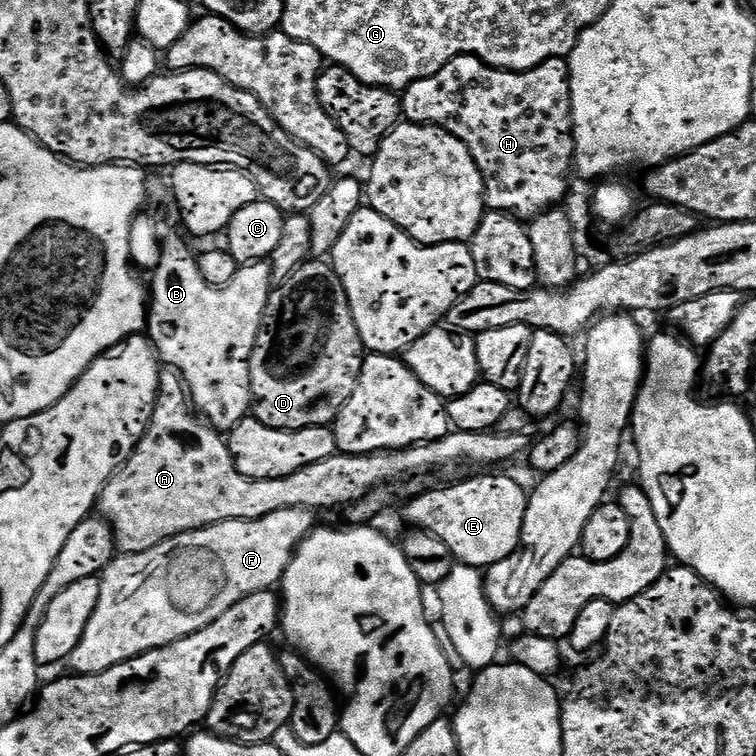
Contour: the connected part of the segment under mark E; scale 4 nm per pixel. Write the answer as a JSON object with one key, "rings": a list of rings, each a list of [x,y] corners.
{"rings":[[[476,476],[414,497],[405,506],[404,516],[413,529],[442,538],[459,563],[487,570],[519,548],[528,498],[526,488],[524,492],[523,486],[508,476]]]}

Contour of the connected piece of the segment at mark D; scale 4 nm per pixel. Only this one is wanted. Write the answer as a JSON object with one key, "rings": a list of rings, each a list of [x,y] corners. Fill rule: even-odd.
{"rings":[[[320,258],[309,259],[308,263],[298,270],[294,270],[294,274],[290,274],[290,278],[279,281],[273,287],[268,299],[260,333],[256,339],[256,345],[252,351],[252,361],[250,362],[250,386],[252,387],[251,415],[255,420],[262,422],[266,426],[290,430],[291,432],[302,430],[303,428],[323,428],[331,425],[335,421],[336,415],[342,410],[342,406],[346,406],[350,394],[354,394],[354,386],[358,386],[358,378],[362,374],[365,355],[366,349],[362,338],[358,334],[358,326],[354,326],[354,314],[350,310],[350,302],[346,298],[346,290],[342,286],[338,274],[332,268],[331,263],[325,262]]]}

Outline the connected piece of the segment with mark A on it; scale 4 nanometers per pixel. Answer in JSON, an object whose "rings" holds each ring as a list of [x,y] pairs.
{"rings":[[[164,366],[160,369],[156,405],[146,434],[106,482],[98,501],[98,512],[116,532],[117,549],[121,553],[138,554],[150,550],[150,546],[158,546],[158,542],[166,542],[166,538],[227,520],[253,520],[287,508],[343,509],[363,500],[369,492],[377,491],[384,486],[380,484],[390,480],[428,472],[431,468],[444,468],[459,460],[500,464],[515,456],[523,457],[529,447],[529,437],[523,432],[452,430],[441,440],[430,440],[413,448],[371,452],[365,456],[337,454],[286,478],[255,480],[238,474],[227,439],[196,411],[178,370]]]}

